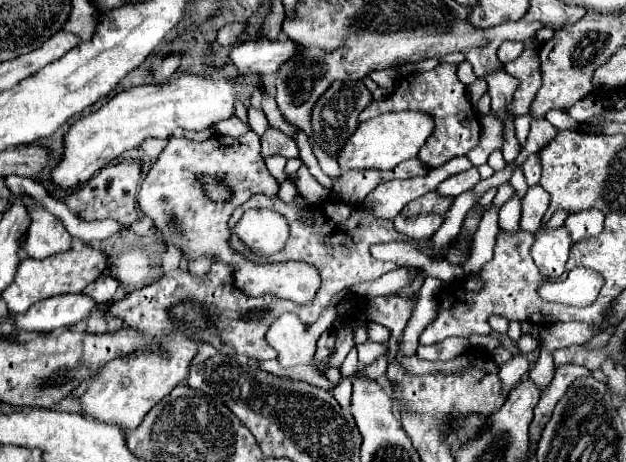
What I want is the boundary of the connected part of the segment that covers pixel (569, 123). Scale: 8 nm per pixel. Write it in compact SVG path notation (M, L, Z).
M549 110L545 117L553 126L557 126L559 130L565 130L565 128L567 128L567 130L577 130L577 126L579 126L569 114L565 114L565 112L561 112L561 110Z

